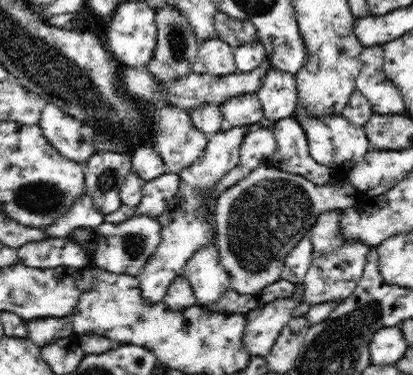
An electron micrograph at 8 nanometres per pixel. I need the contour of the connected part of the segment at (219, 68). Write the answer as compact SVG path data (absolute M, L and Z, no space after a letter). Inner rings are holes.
M217 36L200 43L198 56L207 67L207 72L212 75L219 77L237 71L234 47Z

